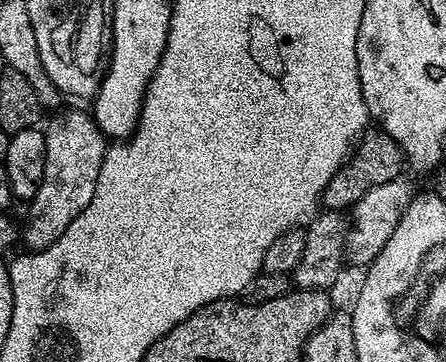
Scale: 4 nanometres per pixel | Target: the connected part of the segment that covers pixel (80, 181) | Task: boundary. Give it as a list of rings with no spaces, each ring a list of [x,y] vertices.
[[[66,112],[58,116],[50,125],[45,125],[46,133],[46,165],[44,166],[44,182],[40,182],[40,190],[36,190],[34,199],[29,201],[30,217],[26,220],[26,248],[41,250],[47,248],[68,230],[72,218],[80,214],[92,202],[92,194],[96,194],[96,178],[100,178],[100,166],[106,157],[107,137],[103,136],[93,115],[86,112]]]

